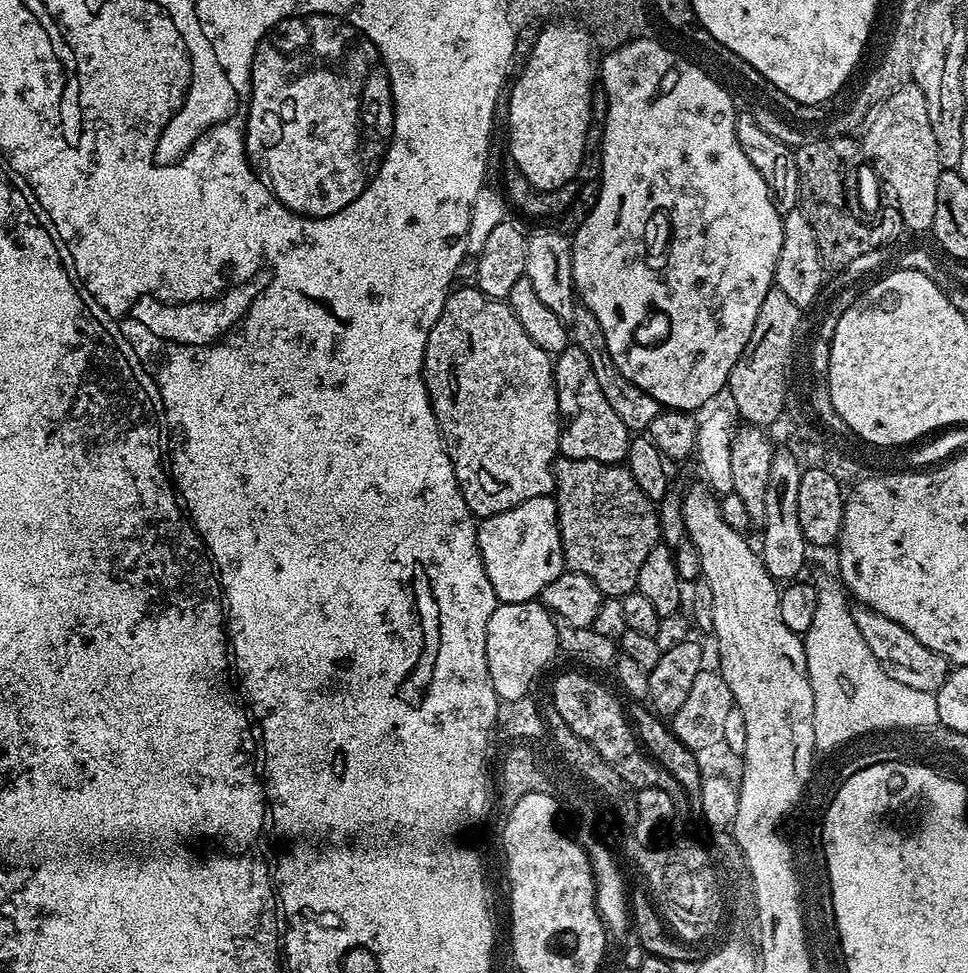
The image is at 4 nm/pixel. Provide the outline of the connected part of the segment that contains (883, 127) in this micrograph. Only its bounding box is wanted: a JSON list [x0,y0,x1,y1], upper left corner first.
[862,82,942,233]

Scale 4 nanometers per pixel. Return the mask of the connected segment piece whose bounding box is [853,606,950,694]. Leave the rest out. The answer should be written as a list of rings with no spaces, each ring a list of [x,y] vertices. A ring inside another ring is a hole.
[[[863,606],[857,609],[853,611],[855,625],[858,626],[863,641],[870,647],[870,654],[878,658],[882,670],[890,674],[894,682],[902,682],[902,686],[910,686],[914,690],[926,690],[935,694],[942,686],[942,682],[946,682],[950,661],[942,654],[930,650],[930,646],[922,646],[922,642],[918,642],[914,634],[910,634],[890,618]]]

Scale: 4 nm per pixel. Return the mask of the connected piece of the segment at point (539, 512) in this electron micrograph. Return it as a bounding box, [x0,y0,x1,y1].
[476,496,566,604]

